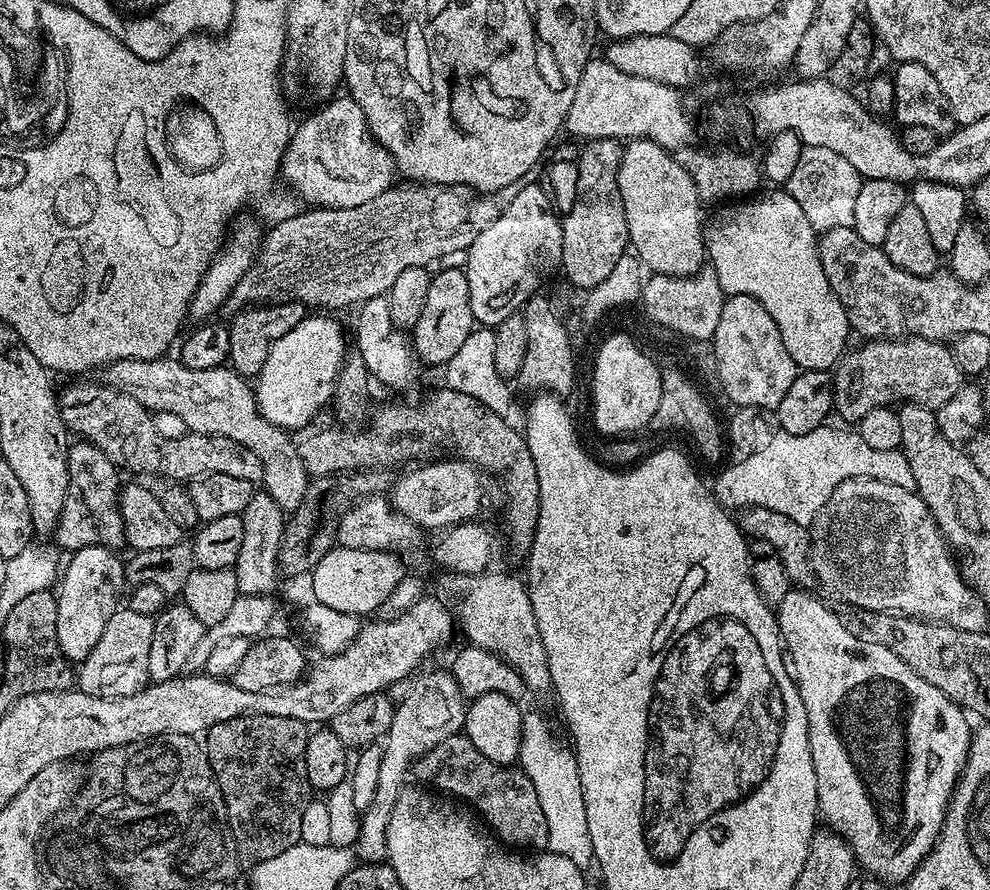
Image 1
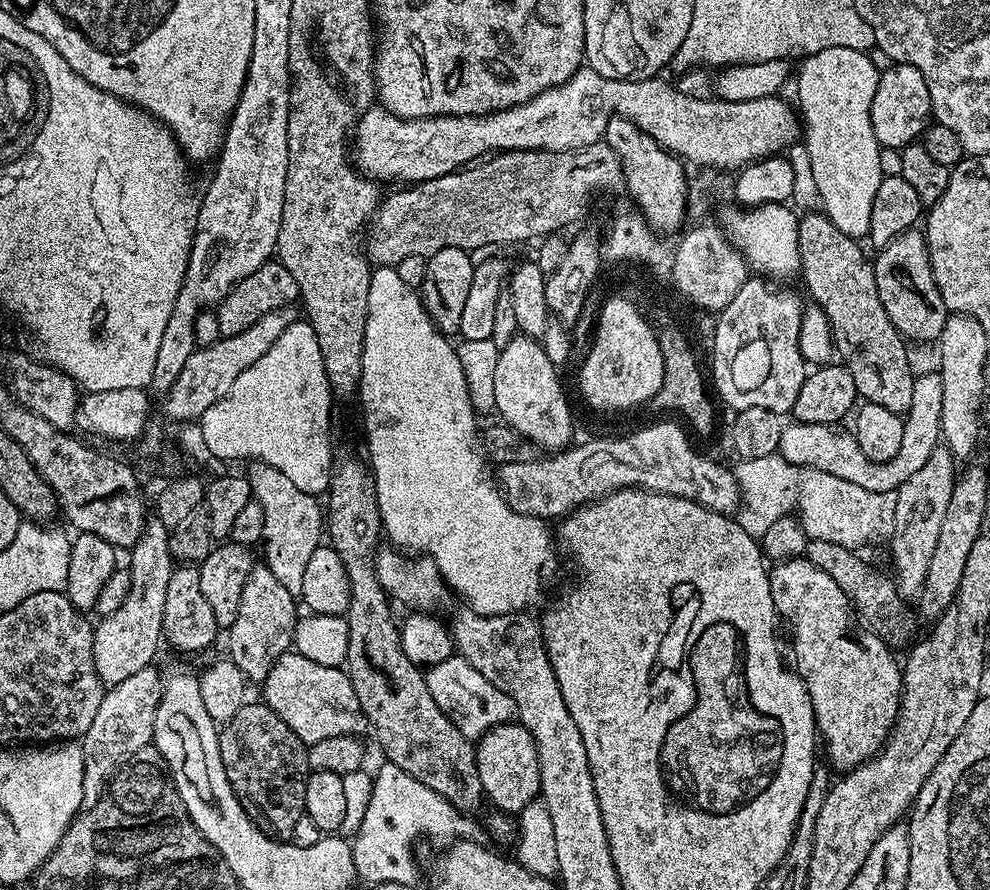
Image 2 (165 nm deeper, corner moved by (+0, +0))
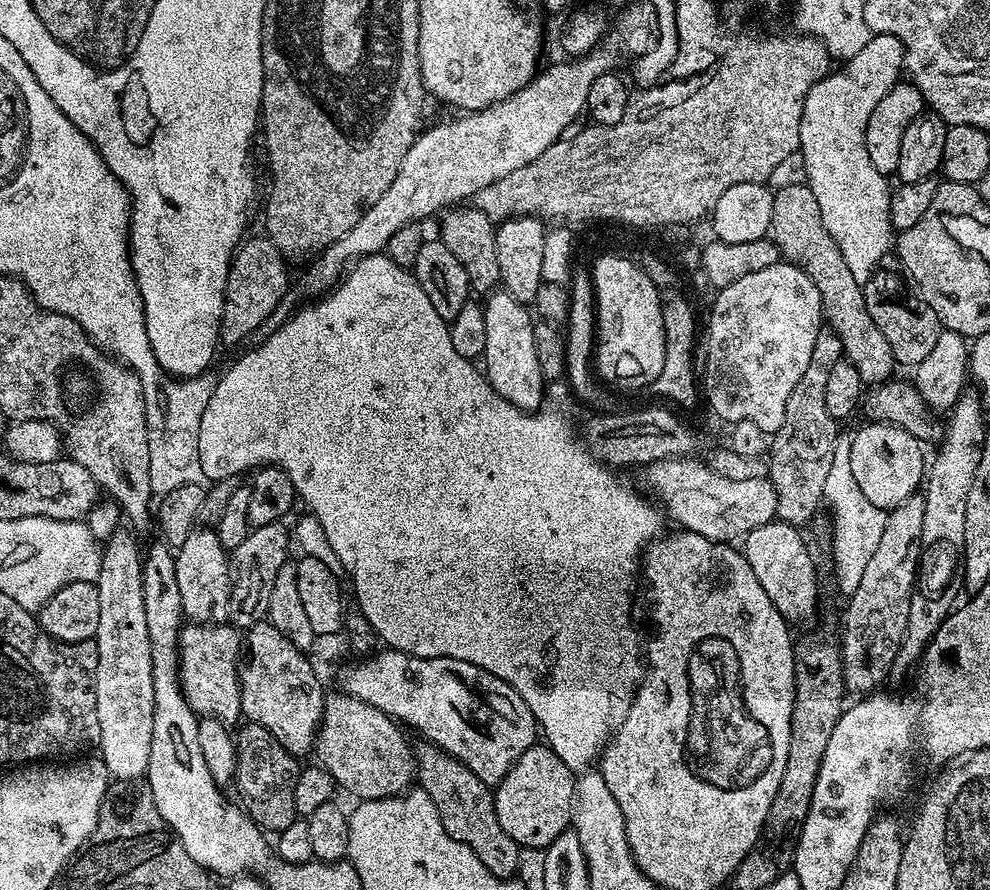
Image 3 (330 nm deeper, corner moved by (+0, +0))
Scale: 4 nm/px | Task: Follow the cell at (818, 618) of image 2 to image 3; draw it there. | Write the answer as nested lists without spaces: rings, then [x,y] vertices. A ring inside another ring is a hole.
[[[781,520],[750,530],[742,540],[742,551],[746,562],[754,570],[766,598],[784,615],[785,620],[808,620],[816,612],[816,599],[820,596],[820,584],[816,581],[816,564],[804,545],[805,533]]]

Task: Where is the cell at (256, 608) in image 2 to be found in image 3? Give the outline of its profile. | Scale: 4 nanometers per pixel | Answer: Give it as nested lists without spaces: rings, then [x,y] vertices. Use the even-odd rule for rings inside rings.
[[[261,622],[259,624],[253,624],[251,628],[247,629],[246,643],[243,645],[242,655],[239,657],[238,667],[240,670],[240,710],[243,719],[247,721],[247,723],[257,724],[266,730],[270,730],[270,734],[274,734],[274,738],[278,738],[278,742],[292,756],[303,758],[307,752],[311,753],[316,742],[316,734],[320,731],[320,719],[324,713],[324,698],[326,695],[326,689],[320,685],[321,677],[318,675],[314,665],[309,660],[309,657],[305,655],[302,649],[298,646],[294,646],[294,642],[290,642],[290,638],[286,638],[286,634],[279,632],[272,624]]]

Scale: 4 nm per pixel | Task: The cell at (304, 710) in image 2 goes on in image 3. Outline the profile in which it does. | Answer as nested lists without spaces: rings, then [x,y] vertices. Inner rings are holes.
[[[328,694],[324,698],[324,713],[320,719],[320,731],[316,734],[314,745],[315,755],[320,755],[319,763],[336,779],[337,785],[343,791],[345,788],[350,795],[356,796],[357,801],[390,798],[409,791],[416,774],[416,763],[411,745],[408,746],[404,738],[405,729],[382,710],[353,696],[339,695]]]

